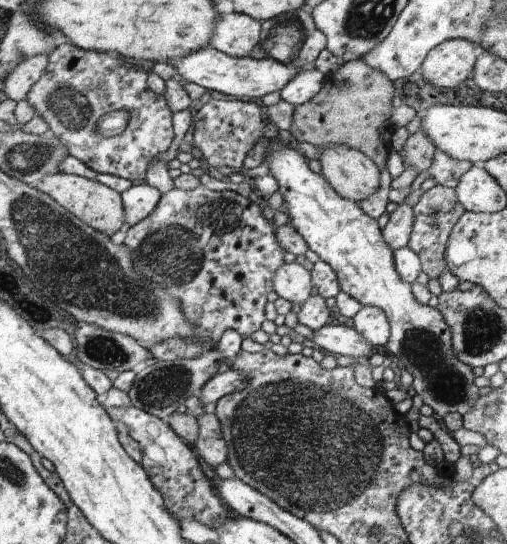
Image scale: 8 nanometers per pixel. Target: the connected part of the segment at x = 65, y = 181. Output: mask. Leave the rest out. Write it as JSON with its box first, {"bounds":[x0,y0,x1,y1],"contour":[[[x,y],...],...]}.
{"bounds":[35,171,126,236],"contour":[[[57,171],[55,174],[45,175],[35,188],[63,205],[64,209],[70,210],[76,217],[79,217],[79,220],[86,222],[91,228],[97,229],[107,236],[113,236],[126,222],[122,193],[101,184],[97,180]]]}

